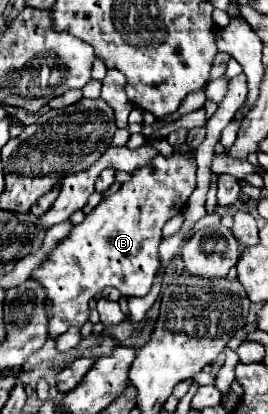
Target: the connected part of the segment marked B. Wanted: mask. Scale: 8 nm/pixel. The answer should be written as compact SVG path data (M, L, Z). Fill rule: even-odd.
M178 153L172 157L158 155L150 165L136 169L130 181L122 183L116 193L106 197L50 251L46 261L30 275L46 289L46 299L50 303L48 337L56 339L68 331L68 327L80 329L88 321L90 299L108 285L124 291L122 295L128 297L148 295L160 267L158 245L162 241L162 227L170 217L182 213L194 189L196 161Z

